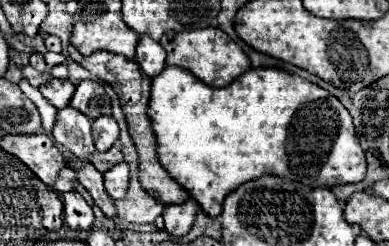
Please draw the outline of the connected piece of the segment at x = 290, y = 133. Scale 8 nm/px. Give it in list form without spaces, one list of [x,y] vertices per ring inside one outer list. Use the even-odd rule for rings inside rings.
[[[164,67],[162,73],[152,79],[148,117],[156,135],[160,165],[190,193],[210,219],[216,219],[222,213],[222,201],[230,191],[264,173],[300,181],[308,187],[358,183],[366,175],[366,157],[356,141],[348,109],[326,89],[282,69],[250,69],[230,85],[216,89],[204,85],[180,67]],[[314,101],[326,101],[330,109],[302,109],[306,103]]]

